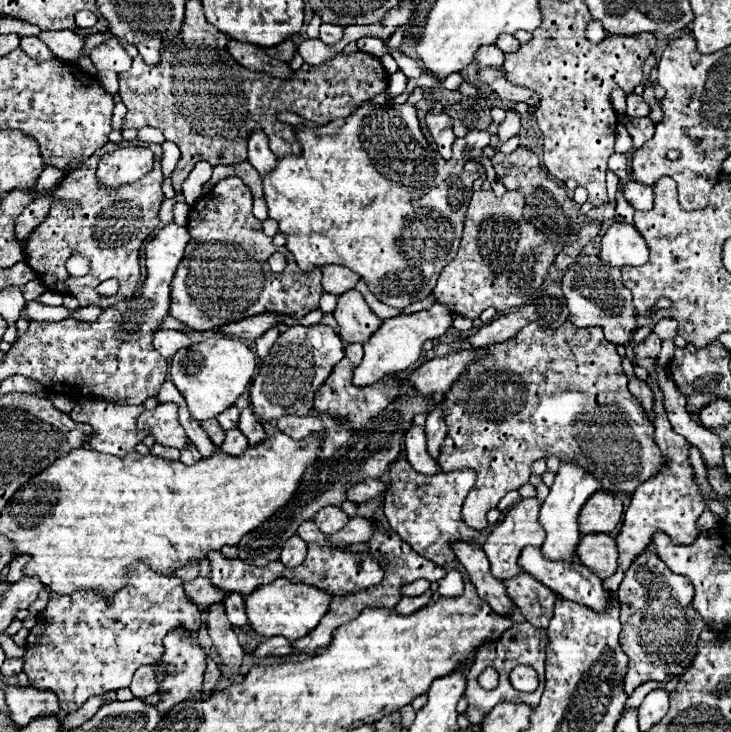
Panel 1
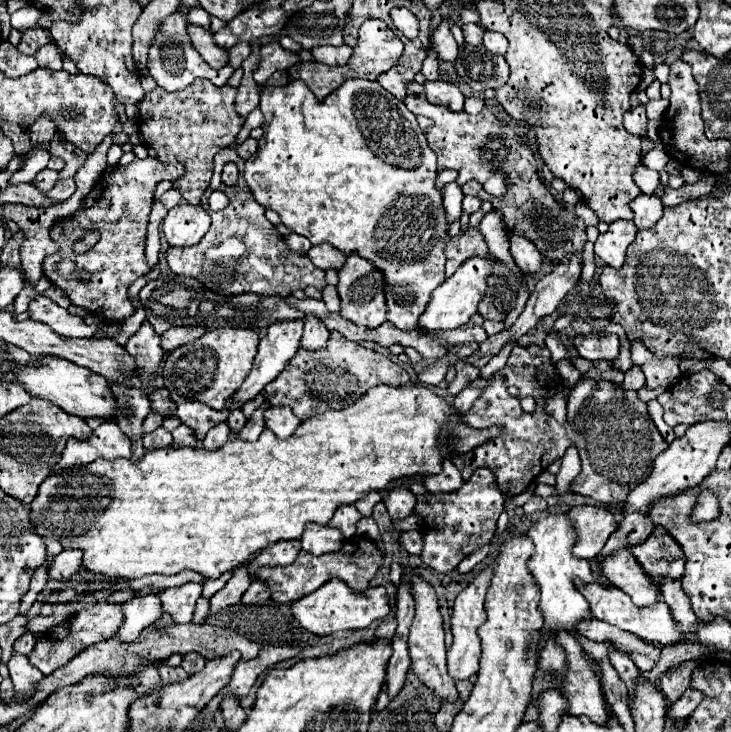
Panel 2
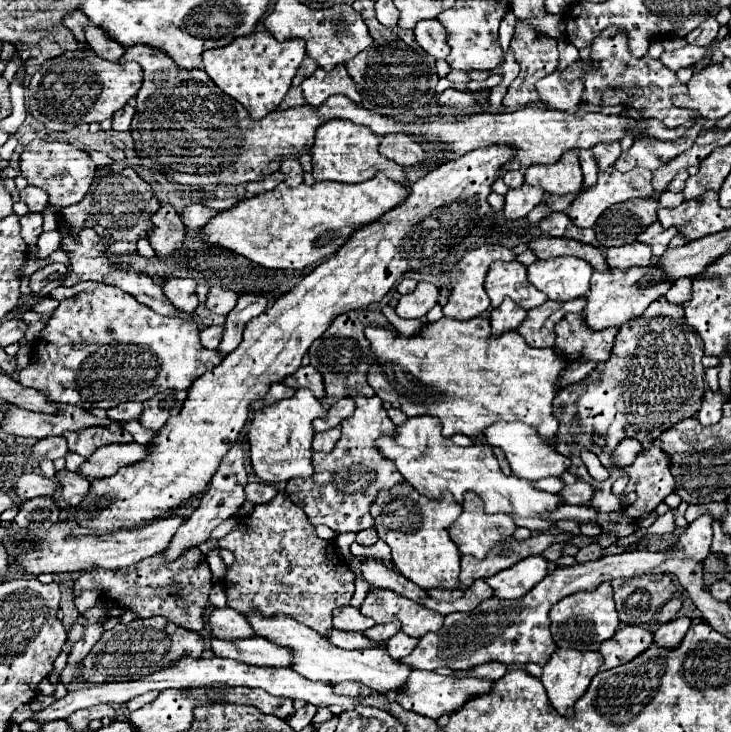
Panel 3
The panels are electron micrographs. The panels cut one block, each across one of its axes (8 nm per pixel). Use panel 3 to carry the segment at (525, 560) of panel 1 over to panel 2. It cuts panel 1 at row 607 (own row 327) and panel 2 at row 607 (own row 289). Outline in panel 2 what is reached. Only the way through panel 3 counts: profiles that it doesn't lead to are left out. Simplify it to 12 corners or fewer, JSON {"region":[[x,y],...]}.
{"region":[[578,586],[594,618],[654,644],[680,644],[670,608],[618,588]]}

